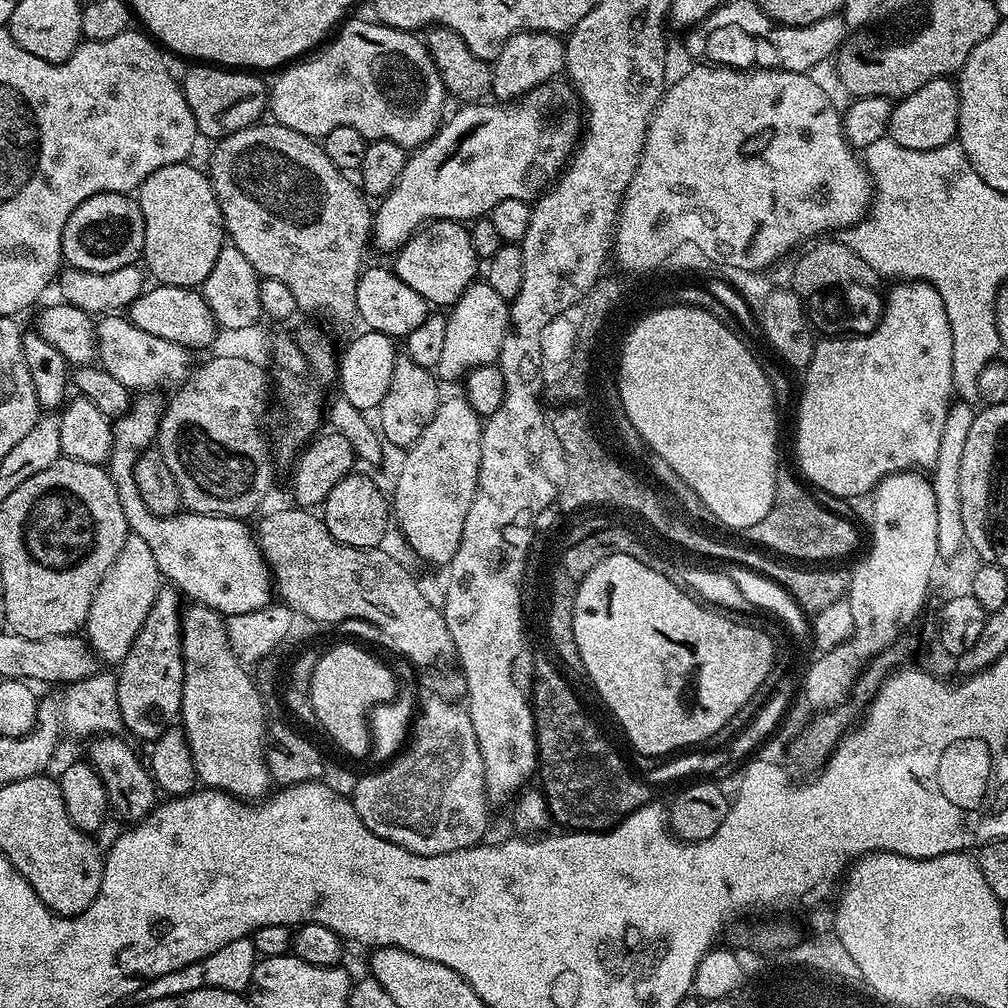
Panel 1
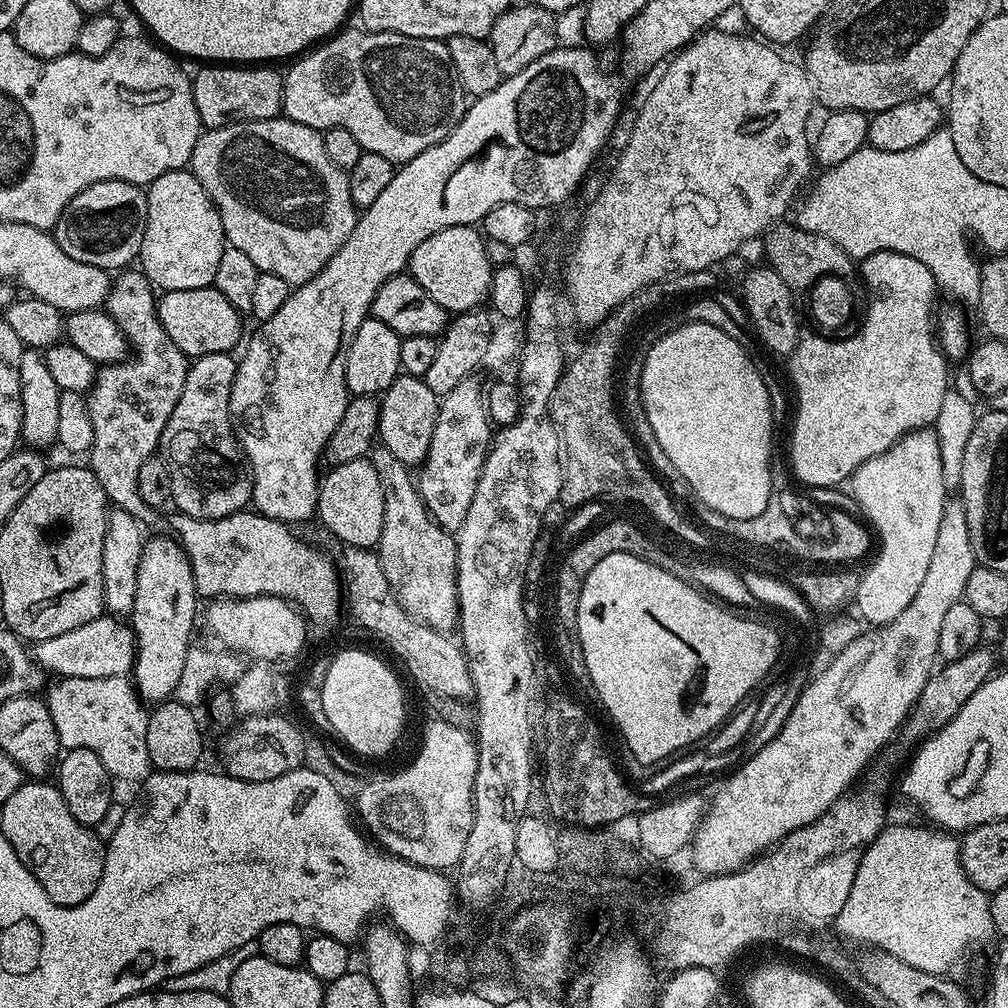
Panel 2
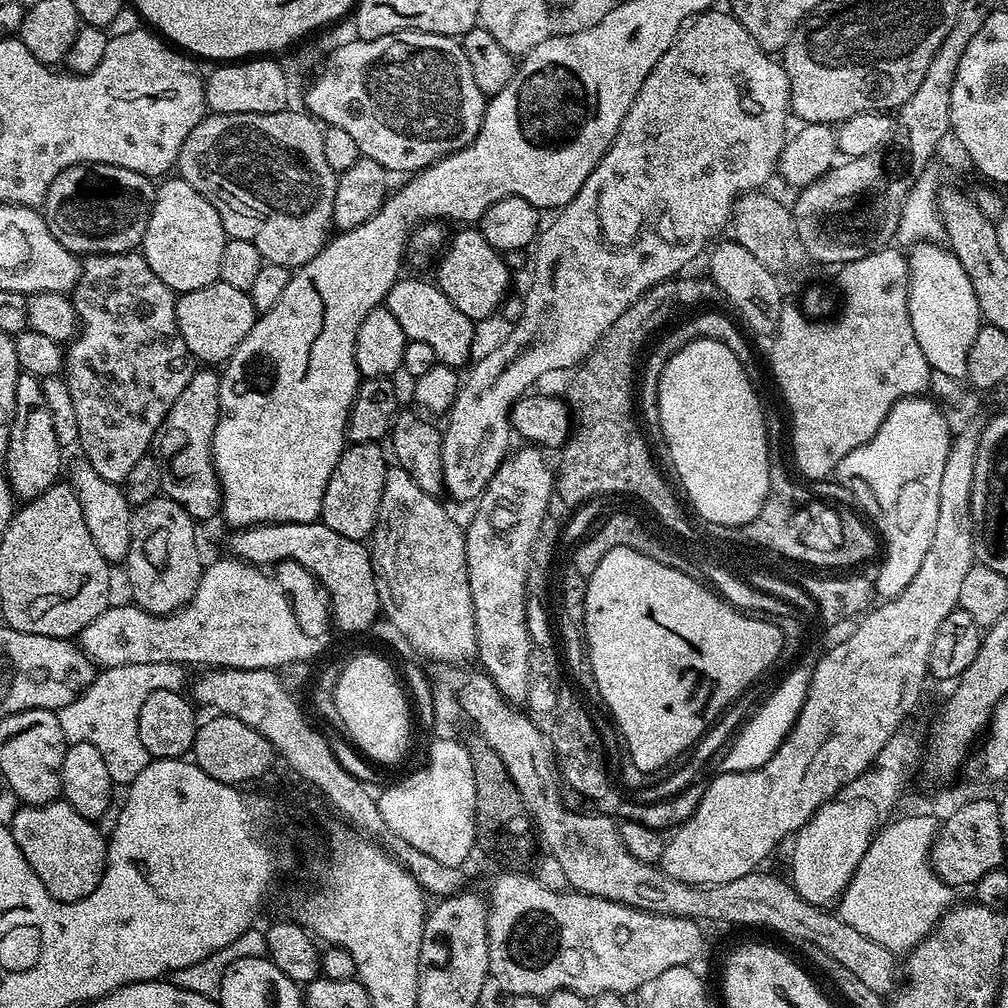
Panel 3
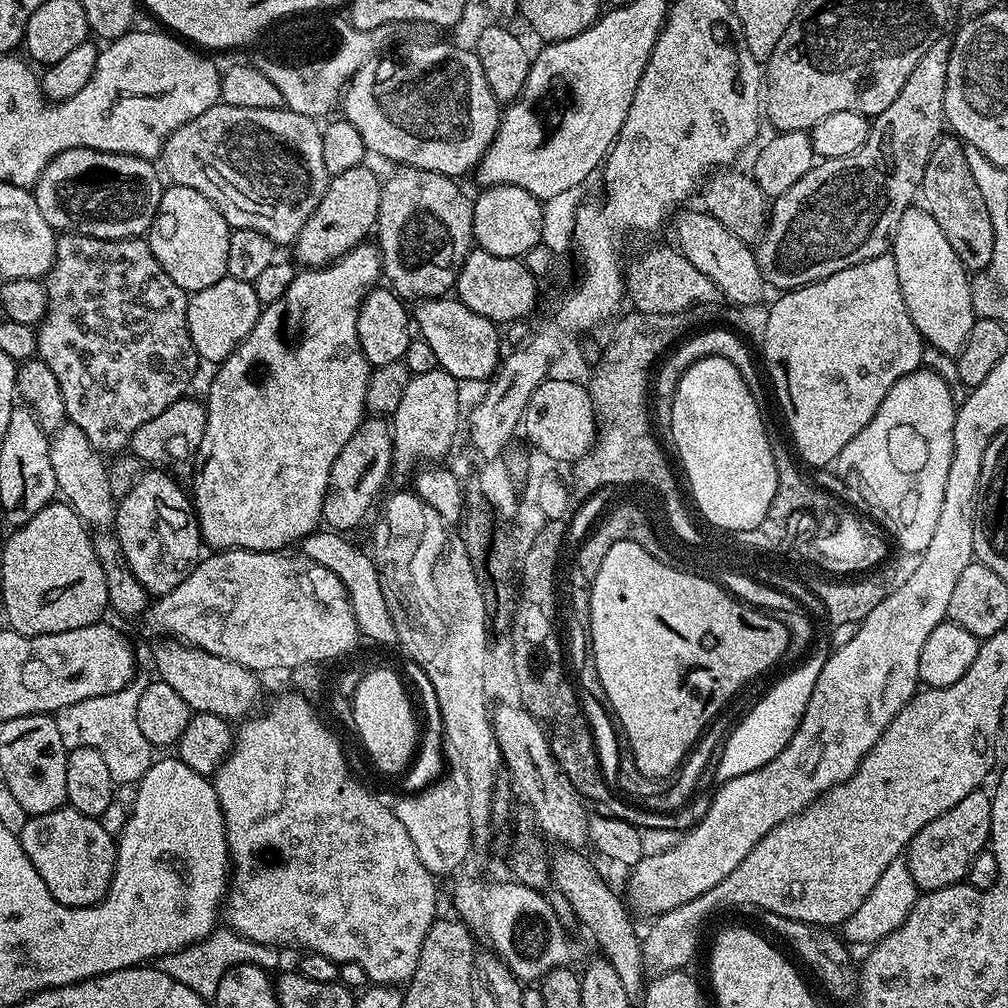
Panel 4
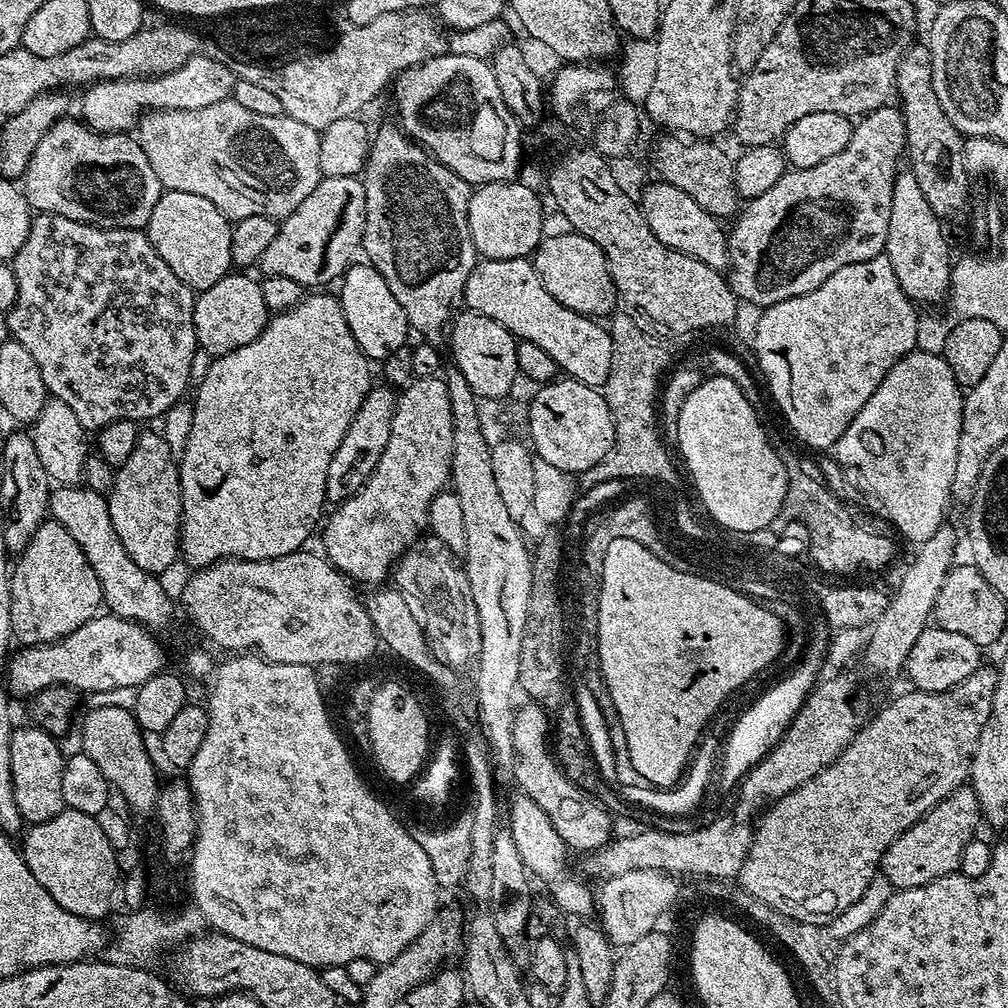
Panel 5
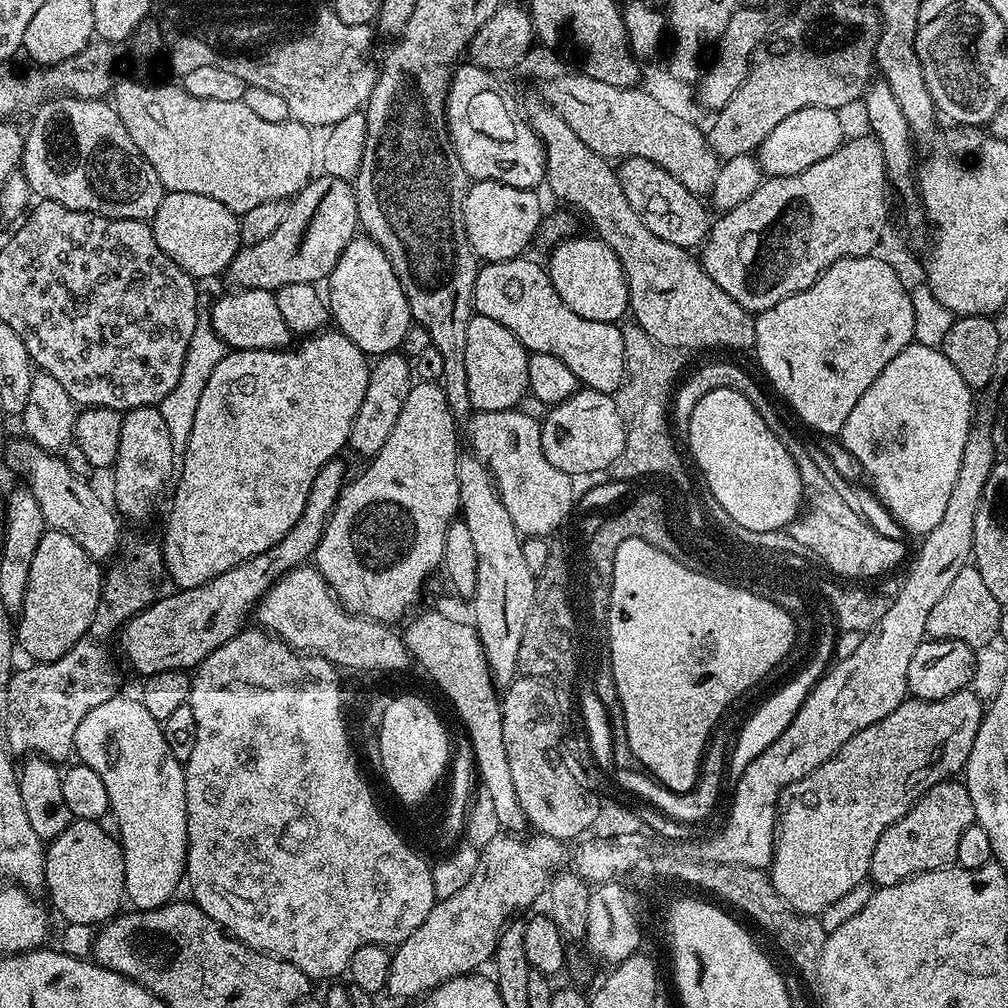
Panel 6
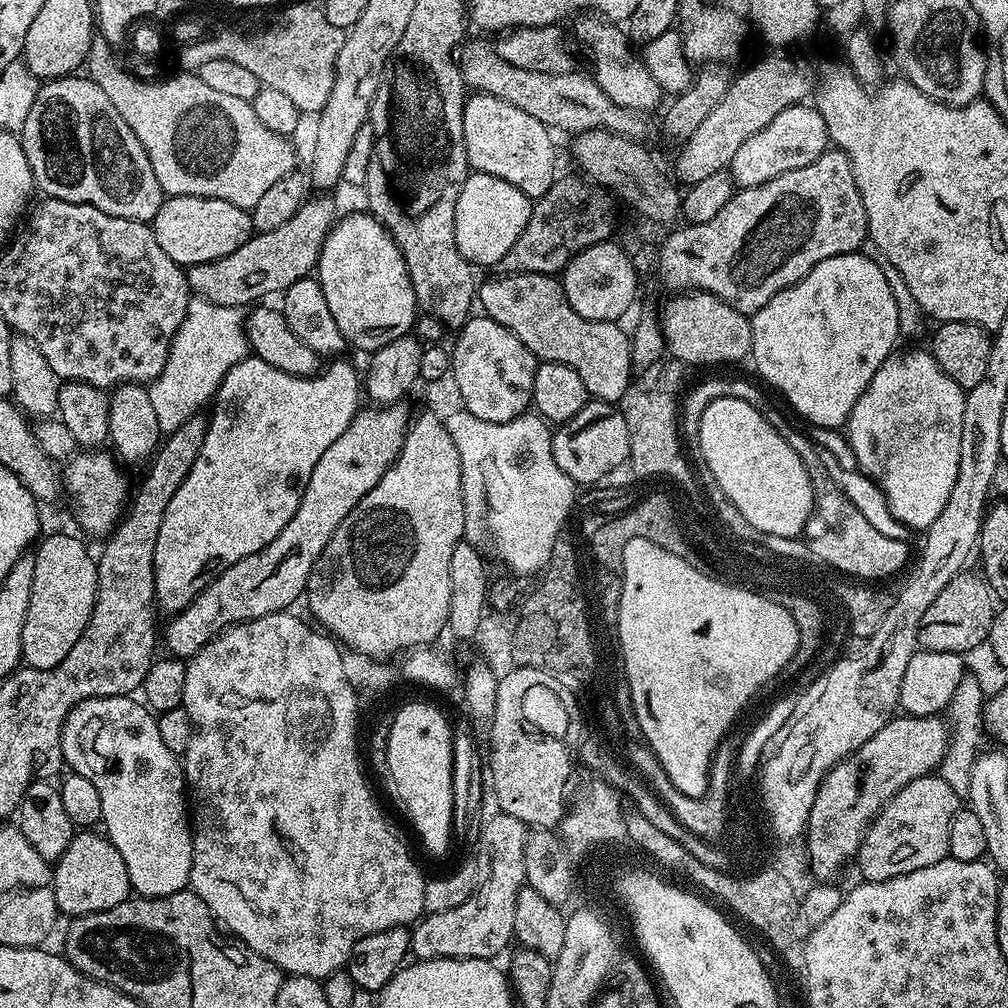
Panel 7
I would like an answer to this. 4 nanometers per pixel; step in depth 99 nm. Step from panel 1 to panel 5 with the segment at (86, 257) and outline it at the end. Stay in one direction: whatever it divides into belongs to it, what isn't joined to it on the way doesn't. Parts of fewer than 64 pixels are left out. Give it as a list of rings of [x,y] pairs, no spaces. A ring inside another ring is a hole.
[[[72,119],[54,122],[54,126],[42,134],[42,142],[38,142],[38,150],[34,150],[30,158],[22,177],[22,191],[29,208],[37,213],[49,212],[96,224],[100,228],[147,229],[162,189],[158,174],[154,174],[154,166],[150,166],[139,139],[132,137],[131,140],[131,135],[123,132],[95,132],[79,119]]]

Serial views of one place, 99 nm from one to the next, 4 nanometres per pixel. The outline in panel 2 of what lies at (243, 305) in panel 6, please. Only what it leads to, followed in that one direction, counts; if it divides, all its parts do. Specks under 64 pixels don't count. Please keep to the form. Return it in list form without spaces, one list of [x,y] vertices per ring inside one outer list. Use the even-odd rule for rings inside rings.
[[[215,286],[164,292],[159,297],[156,309],[162,322],[162,330],[170,334],[170,342],[174,342],[174,346],[178,346],[178,350],[182,350],[189,358],[219,352],[231,353],[232,347],[240,340],[242,313],[230,306],[230,302],[226,302],[226,294],[222,294]]]

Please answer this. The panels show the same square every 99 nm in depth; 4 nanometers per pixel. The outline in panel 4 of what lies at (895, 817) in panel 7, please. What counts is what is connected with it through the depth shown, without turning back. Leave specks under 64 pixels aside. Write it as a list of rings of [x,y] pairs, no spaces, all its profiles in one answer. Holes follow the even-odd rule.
[[[977,790],[966,794],[966,798],[962,798],[962,802],[958,802],[958,806],[946,810],[946,814],[934,818],[934,822],[922,826],[922,830],[918,830],[918,834],[909,842],[906,849],[906,863],[910,870],[910,878],[914,878],[917,889],[924,892],[933,892],[951,884],[961,883],[967,877],[974,858],[979,852],[985,851],[991,834],[992,797],[987,791],[984,793],[984,790]]]

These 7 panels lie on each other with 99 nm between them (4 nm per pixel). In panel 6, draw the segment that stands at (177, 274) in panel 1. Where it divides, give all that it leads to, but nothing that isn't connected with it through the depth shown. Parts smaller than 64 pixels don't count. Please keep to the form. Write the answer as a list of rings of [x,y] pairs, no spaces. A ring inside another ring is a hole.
[[[168,192],[152,215],[150,223],[161,250],[187,276],[193,278],[216,276],[219,272],[221,275],[242,247],[240,216],[222,206],[222,202],[214,202],[214,198],[185,192]]]

